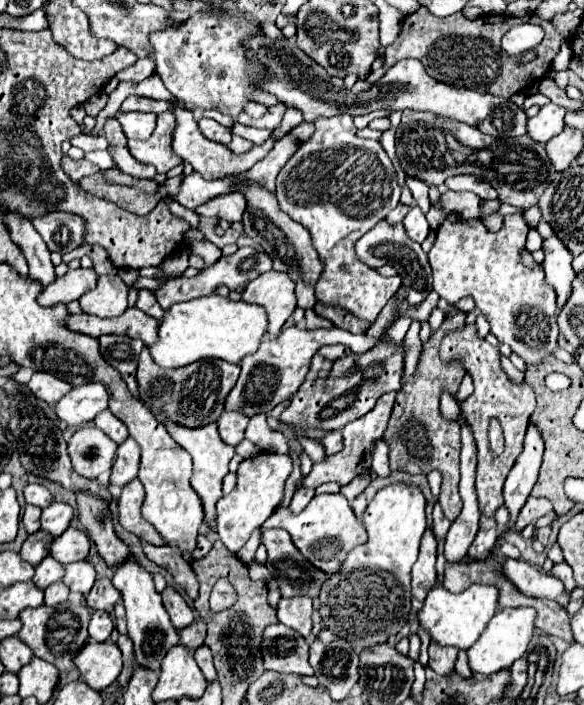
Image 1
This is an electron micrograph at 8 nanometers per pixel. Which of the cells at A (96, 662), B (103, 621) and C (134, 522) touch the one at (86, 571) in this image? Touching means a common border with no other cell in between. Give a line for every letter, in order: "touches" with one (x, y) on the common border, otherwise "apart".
A: apart
B: apart
C: apart

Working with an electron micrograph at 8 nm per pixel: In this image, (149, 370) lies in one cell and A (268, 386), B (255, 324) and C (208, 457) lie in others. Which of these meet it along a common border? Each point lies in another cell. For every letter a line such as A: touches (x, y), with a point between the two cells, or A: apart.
A: touches (232, 387)
B: touches (189, 363)
C: touches (184, 424)

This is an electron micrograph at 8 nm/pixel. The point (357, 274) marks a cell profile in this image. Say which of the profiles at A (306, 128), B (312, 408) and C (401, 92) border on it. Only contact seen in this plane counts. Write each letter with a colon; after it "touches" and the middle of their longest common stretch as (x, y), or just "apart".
A: touches (311, 135)
B: touches (381, 309)
C: touches (333, 115)

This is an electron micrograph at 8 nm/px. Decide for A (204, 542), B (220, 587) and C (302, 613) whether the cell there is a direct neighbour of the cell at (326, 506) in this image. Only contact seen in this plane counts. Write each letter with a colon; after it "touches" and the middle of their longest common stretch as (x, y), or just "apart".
A: apart
B: apart
C: apart

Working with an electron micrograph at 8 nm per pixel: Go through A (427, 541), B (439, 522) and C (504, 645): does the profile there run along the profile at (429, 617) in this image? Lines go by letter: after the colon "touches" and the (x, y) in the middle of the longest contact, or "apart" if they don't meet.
A: touches (428, 591)
B: apart
C: touches (485, 629)

